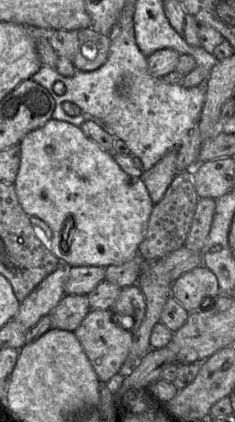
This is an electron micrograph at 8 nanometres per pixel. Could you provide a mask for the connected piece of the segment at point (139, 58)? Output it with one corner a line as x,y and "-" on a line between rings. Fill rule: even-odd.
134,16
133,20
123,25
120,33
111,39
109,57
98,69
77,70
73,76
65,77
55,68
42,64
31,79
45,87
54,98
52,119
78,127
87,119
96,120
115,138
122,139
127,144
130,155
140,158
145,171
150,170
167,152
177,149
189,131
199,126
206,94
206,83
187,88
165,83
150,74
147,57
136,44
-
57,81
65,85
66,90
62,95
54,91
53,86
-
65,101
76,104
82,114
66,114
62,107

